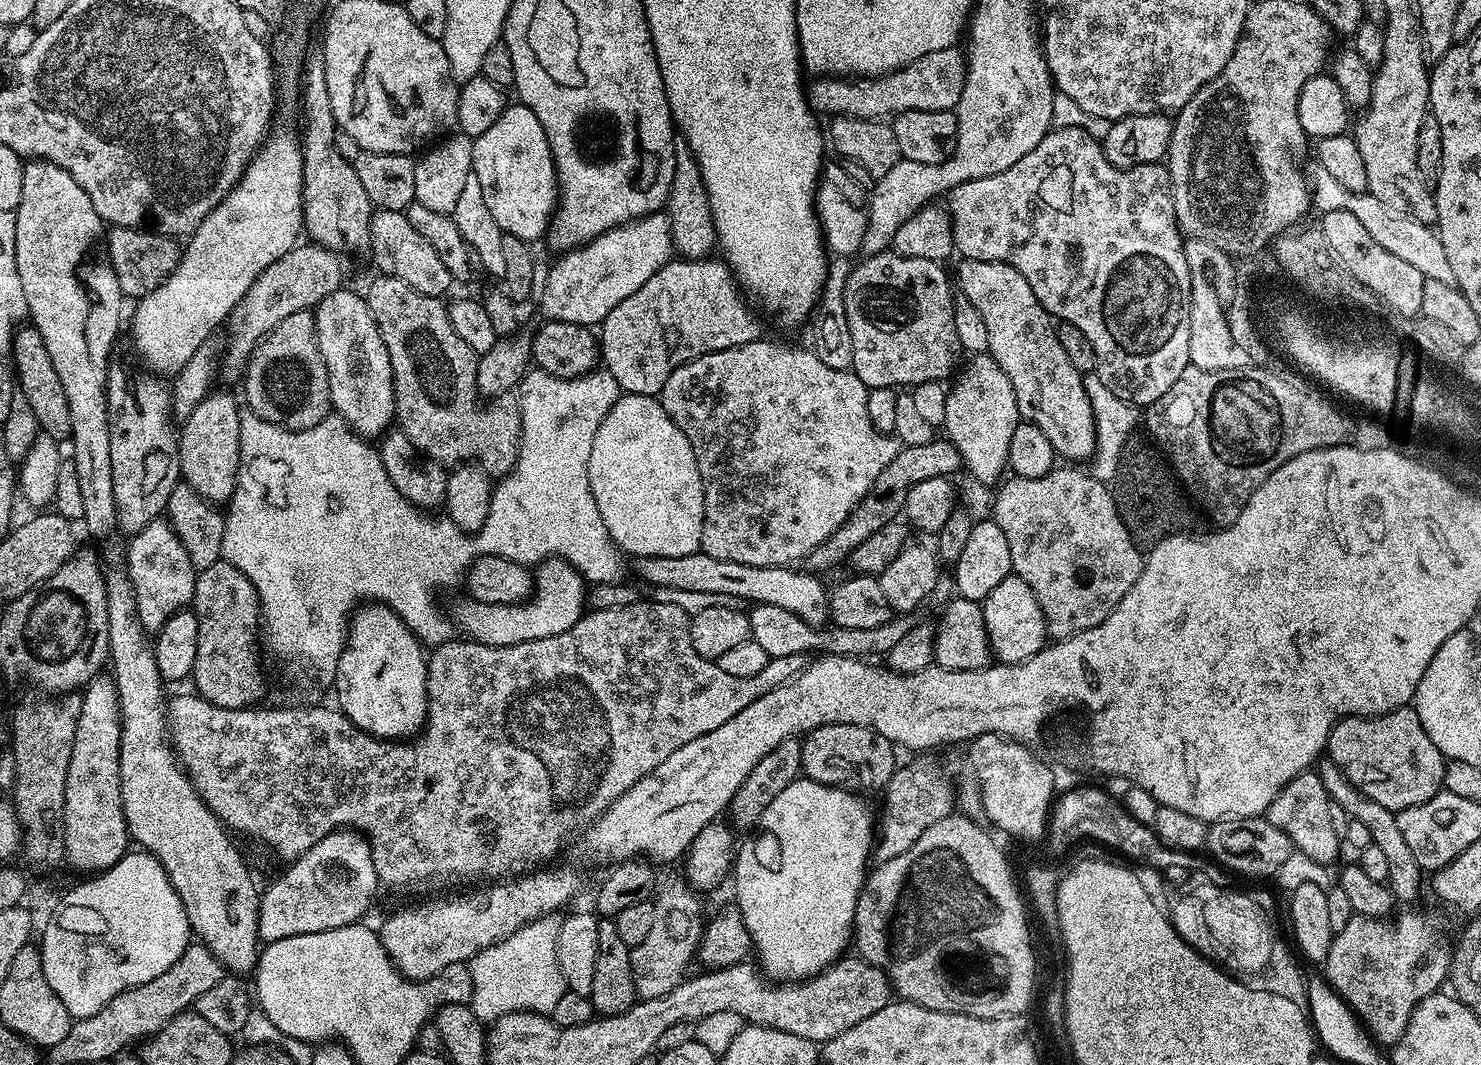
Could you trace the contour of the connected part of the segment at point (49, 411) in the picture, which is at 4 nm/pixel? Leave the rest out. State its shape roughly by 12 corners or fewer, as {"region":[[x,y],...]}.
{"region":[[34,326],[17,331],[10,360],[41,433],[67,441],[66,390]]}

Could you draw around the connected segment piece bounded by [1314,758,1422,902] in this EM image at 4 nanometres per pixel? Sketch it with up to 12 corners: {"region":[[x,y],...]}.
{"region":[[1331,758],[1314,770],[1333,804],[1370,830],[1386,854],[1400,902],[1420,892],[1422,870],[1396,813],[1352,785]]}

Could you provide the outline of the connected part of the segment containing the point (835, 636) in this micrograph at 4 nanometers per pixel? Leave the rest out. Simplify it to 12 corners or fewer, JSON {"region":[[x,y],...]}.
{"region":[[753,605],[750,638],[770,658],[886,656],[920,620],[818,629],[780,606]]}

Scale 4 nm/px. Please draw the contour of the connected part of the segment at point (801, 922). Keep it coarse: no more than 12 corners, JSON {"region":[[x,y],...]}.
{"region":[[807,778],[734,856],[773,982],[854,940],[874,852],[863,795]]}

